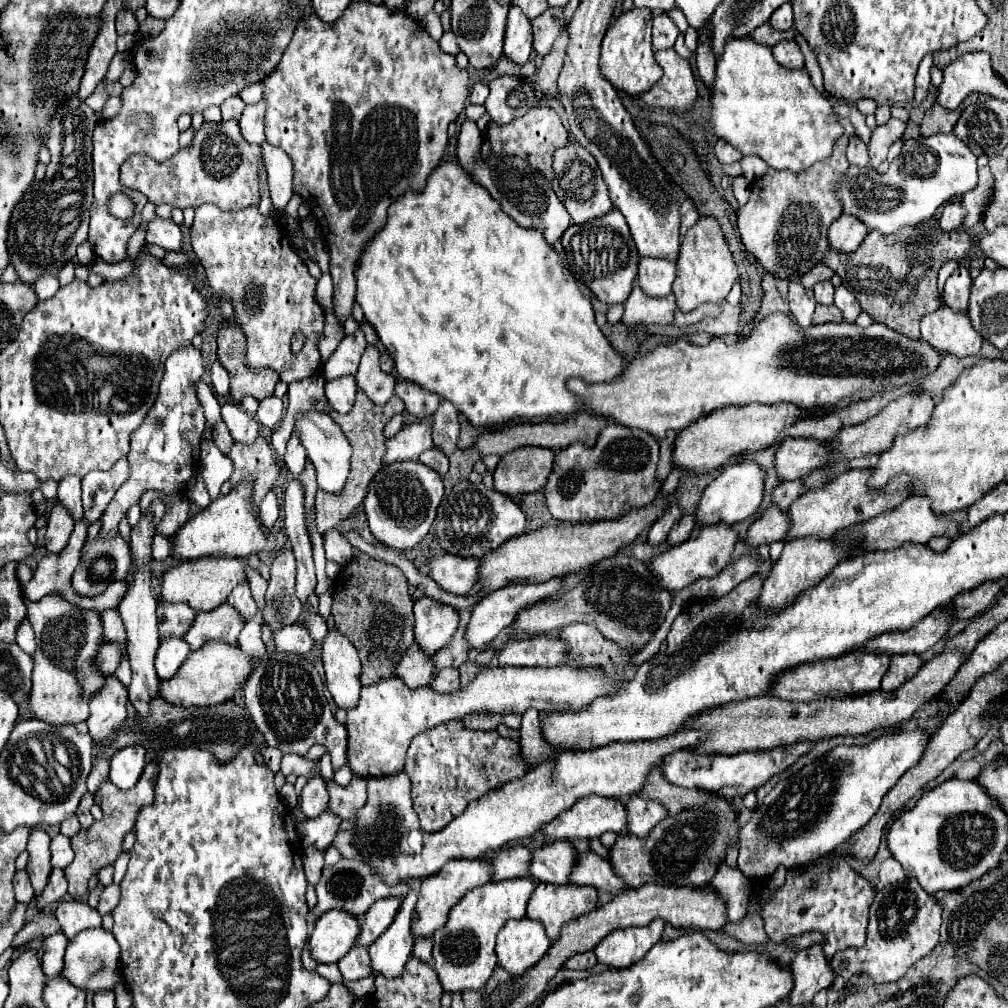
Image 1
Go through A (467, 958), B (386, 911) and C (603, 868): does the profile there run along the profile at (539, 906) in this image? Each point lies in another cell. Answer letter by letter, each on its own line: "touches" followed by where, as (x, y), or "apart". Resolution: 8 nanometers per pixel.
A: touches (529, 898)
B: apart
C: touches (585, 885)

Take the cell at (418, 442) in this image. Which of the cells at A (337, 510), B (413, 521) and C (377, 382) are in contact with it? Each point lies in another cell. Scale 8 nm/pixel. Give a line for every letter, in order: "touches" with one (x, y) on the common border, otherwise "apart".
A: touches (384, 452)
B: touches (400, 461)
C: apart

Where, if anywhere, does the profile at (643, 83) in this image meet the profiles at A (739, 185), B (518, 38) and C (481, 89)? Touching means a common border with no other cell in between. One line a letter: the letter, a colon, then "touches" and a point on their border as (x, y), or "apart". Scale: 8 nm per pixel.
A: apart
B: apart
C: apart

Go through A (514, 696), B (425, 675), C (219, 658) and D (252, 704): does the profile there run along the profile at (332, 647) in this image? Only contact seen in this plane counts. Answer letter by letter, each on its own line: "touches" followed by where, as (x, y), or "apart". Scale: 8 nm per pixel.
A: touches (358, 699)
B: apart
C: apart
D: touches (322, 675)

